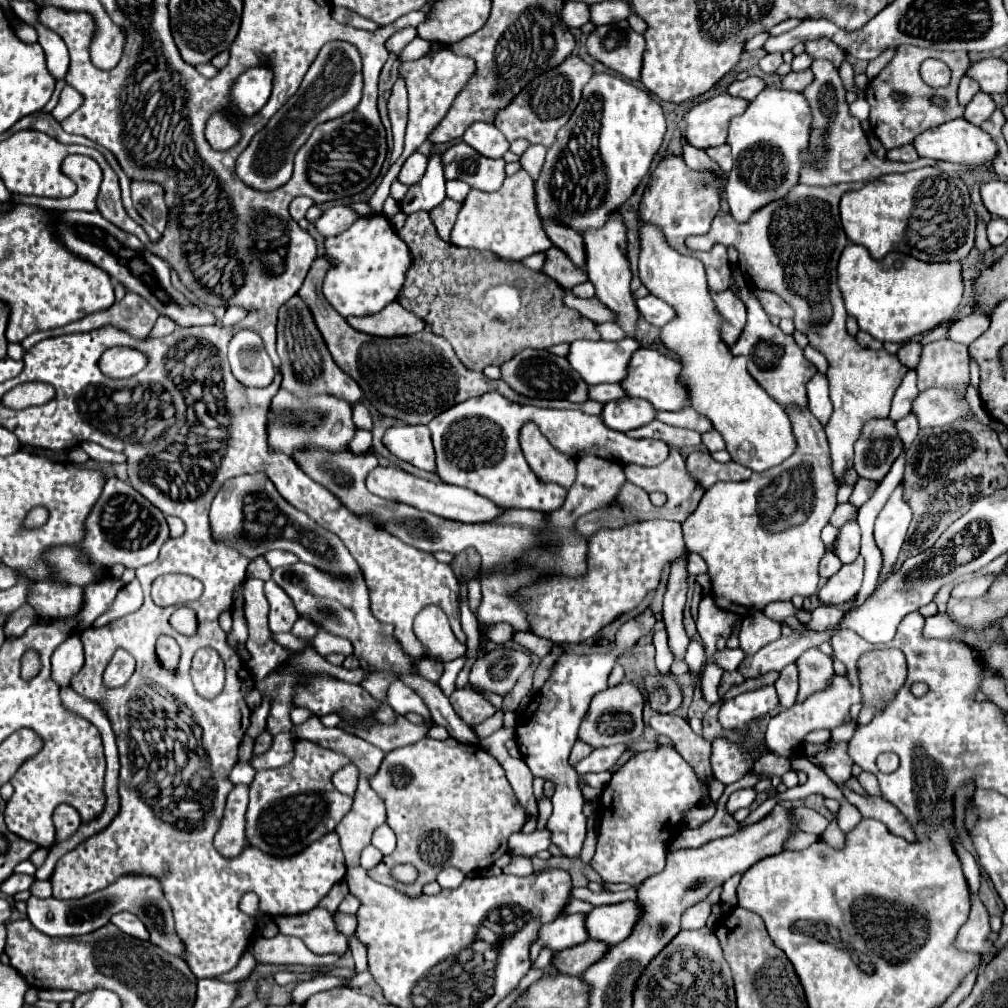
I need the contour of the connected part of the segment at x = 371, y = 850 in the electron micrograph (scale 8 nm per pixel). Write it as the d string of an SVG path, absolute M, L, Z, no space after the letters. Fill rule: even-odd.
M367 845L367 847L363 849L363 853L361 853L361 867L363 867L363 869L371 869L371 867L375 867L381 859L383 859L383 853L381 853L377 847Z

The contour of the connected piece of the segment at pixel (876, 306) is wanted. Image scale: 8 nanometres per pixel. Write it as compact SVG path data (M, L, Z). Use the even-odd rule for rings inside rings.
M855 243L845 245L841 253L837 265L837 285L843 295L847 315L855 317L859 329L865 333L869 331L879 341L893 343L905 343L921 331L925 333L951 321L963 297L961 263L925 263L897 251L889 253L883 261L875 261L863 245ZM913 303L923 303L923 309L913 311ZM917 313L923 317L921 327L915 319Z

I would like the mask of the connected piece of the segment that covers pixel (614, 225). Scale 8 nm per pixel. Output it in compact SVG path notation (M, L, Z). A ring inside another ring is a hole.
M615 213L605 223L605 229L585 233L585 249L587 249L587 277L597 289L597 299L615 313L615 323L621 325L621 329L625 329L625 335L635 339L639 313L635 307L635 299L629 291L631 269L625 257L625 227L621 223L621 215Z

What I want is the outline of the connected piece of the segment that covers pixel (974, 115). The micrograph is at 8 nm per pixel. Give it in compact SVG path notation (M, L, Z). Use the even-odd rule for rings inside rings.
M977 93L977 97L973 97L973 101L965 107L965 119L973 125L981 125L985 123L995 111L995 101L991 99L991 95L985 93Z

